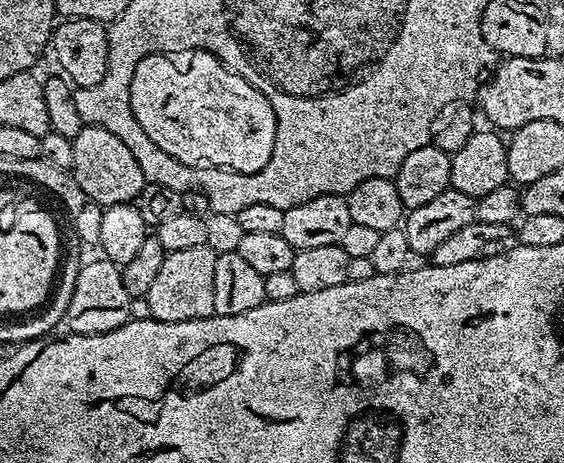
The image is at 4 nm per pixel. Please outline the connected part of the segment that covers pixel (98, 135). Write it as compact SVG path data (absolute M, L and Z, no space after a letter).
M84 126L80 133L72 138L74 146L74 166L72 177L84 191L85 197L96 204L107 206L110 204L131 204L137 194L145 186L142 170L138 170L138 162L134 162L134 154L110 130L102 130L91 126Z

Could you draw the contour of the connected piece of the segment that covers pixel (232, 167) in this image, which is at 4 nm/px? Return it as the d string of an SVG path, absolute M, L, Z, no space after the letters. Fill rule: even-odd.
M193 49L187 58L171 58L165 53L155 52L146 58L142 58L142 62L138 62L138 66L134 66L134 82L130 82L130 106L134 118L138 118L138 126L142 126L142 130L146 130L146 134L150 134L150 139L158 142L158 146L162 146L162 150L166 150L166 154L178 158L178 162L227 168L230 172L257 172L262 170L262 166L266 166L266 162L270 162L270 154L274 150L274 142L277 137L276 115L270 106L270 102L257 88L250 86L250 82L246 82L246 78L242 78L236 72L231 72L212 52L201 55Z

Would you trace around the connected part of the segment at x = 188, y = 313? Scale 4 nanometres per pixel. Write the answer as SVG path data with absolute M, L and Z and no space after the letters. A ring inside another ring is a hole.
M207 244L193 246L190 250L167 253L150 286L147 302L153 320L186 322L216 315L214 310L214 262L217 254Z

